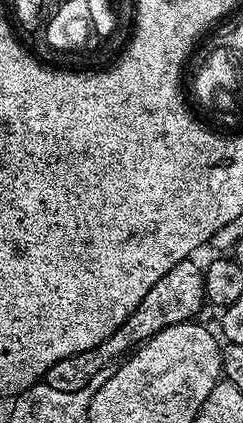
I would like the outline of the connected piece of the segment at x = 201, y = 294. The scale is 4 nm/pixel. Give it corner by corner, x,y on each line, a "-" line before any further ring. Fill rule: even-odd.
193,259
181,260
179,264
174,264
168,272
144,294
140,306
132,310
132,314
114,331
104,338
96,346
92,346
87,352
81,352
68,358
60,358
56,366
52,366
46,372
44,383
57,390
76,391
91,383
94,372
98,372
109,360
117,361
125,357
127,353
144,343
145,340
155,336
160,330
164,330
173,324
185,324
201,310
202,304
206,300
205,278
203,269
194,265
-
118,356
118,357
117,357

